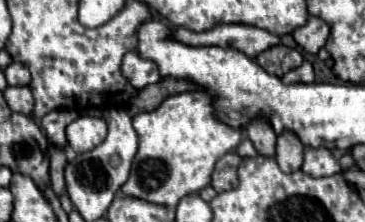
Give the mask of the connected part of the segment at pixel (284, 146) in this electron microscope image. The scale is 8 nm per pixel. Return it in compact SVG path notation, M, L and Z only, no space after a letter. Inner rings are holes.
M283 131L277 137L275 161L283 173L299 171L303 165L303 153L305 153L305 147L301 145L301 141L291 131Z

